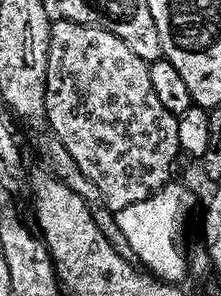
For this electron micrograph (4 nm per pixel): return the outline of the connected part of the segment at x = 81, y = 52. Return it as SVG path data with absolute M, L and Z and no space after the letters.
M53 20L50 24L50 38L48 39L48 61L46 62L46 98L44 99L44 116L52 127L51 135L60 141L62 146L69 151L70 157L78 164L78 170L82 172L101 191L104 206L113 210L119 210L130 206L134 202L142 202L142 198L150 198L165 184L169 183L172 172L172 163L176 156L181 155L178 142L178 118L158 102L158 94L154 94L154 86L150 86L150 74L148 73L149 61L138 58L122 38L110 34L101 28L95 28L89 24L75 24L69 20Z

